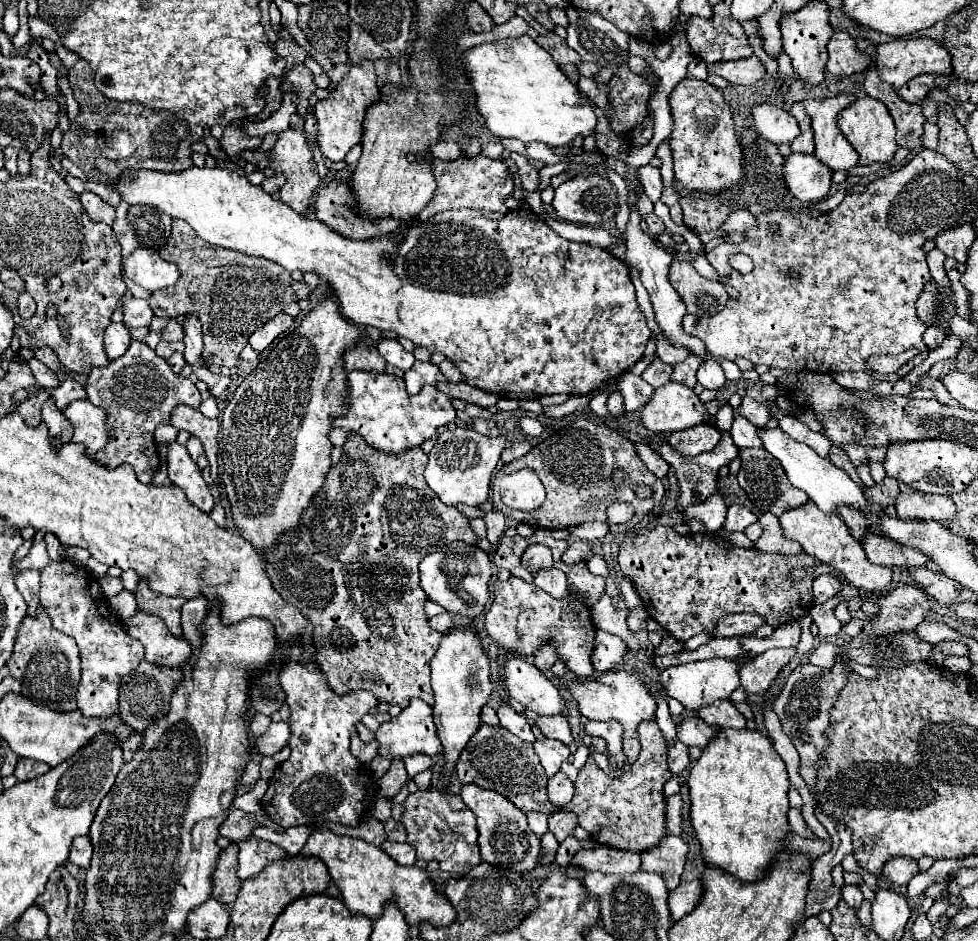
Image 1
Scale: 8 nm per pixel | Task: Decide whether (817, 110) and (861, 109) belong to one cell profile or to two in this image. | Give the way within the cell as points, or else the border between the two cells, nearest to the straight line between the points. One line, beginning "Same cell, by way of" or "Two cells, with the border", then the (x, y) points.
Two cells, with the border (856, 98), (854, 103), (851, 103), (839, 113), (837, 127), (845, 136), (845, 139), (849, 140), (853, 149), (857, 151), (859, 164)

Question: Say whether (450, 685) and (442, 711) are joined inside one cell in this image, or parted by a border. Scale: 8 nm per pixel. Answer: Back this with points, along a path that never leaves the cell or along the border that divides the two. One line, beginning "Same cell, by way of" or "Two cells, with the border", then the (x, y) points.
Same cell, by way of (445, 698)

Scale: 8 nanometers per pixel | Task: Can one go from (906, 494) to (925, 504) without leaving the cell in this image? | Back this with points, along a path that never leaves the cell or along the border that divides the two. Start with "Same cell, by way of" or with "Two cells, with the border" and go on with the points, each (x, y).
Same cell, by way of (916, 501)

